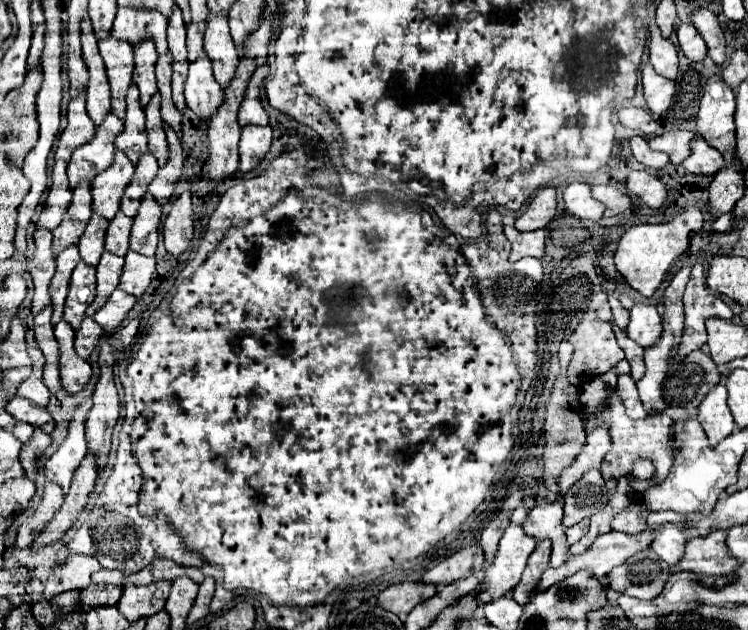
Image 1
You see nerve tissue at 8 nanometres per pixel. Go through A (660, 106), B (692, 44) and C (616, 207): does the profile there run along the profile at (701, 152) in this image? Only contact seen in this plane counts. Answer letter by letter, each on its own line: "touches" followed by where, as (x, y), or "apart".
A: apart
B: apart
C: apart

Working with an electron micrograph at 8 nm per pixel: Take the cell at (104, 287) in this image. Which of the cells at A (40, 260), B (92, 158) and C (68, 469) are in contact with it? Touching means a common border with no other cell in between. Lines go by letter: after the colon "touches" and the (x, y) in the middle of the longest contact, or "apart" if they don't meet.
A: apart
B: apart
C: apart

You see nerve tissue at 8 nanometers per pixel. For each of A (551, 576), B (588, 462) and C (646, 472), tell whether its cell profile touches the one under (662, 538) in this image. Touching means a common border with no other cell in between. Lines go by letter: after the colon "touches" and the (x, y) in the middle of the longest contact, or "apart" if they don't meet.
A: touches (653, 538)
B: apart
C: apart

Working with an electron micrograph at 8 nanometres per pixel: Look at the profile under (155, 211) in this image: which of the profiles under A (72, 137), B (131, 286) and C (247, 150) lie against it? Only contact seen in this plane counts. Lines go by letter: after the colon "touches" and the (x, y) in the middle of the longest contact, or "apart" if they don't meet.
A: apart
B: touches (140, 253)
C: apart

